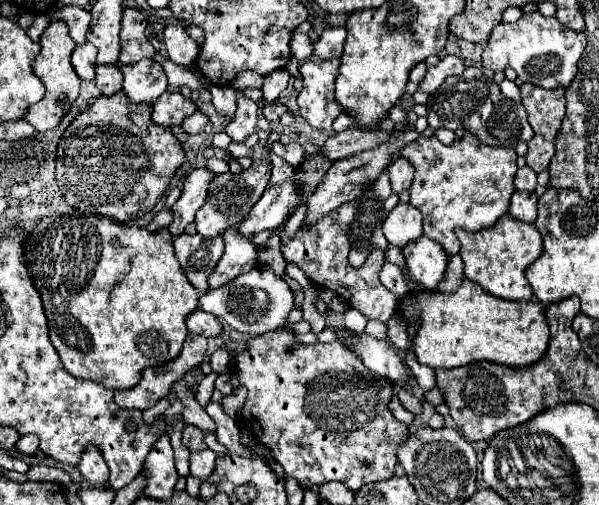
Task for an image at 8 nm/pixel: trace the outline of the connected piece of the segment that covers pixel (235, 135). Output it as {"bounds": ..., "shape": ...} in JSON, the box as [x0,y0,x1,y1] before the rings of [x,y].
{"bounds":[225,92,259,144],"shape":[[[237,92],[237,112],[235,112],[231,124],[227,124],[227,128],[225,128],[231,142],[243,144],[257,130],[257,110],[259,108],[253,100],[249,100]]]}

